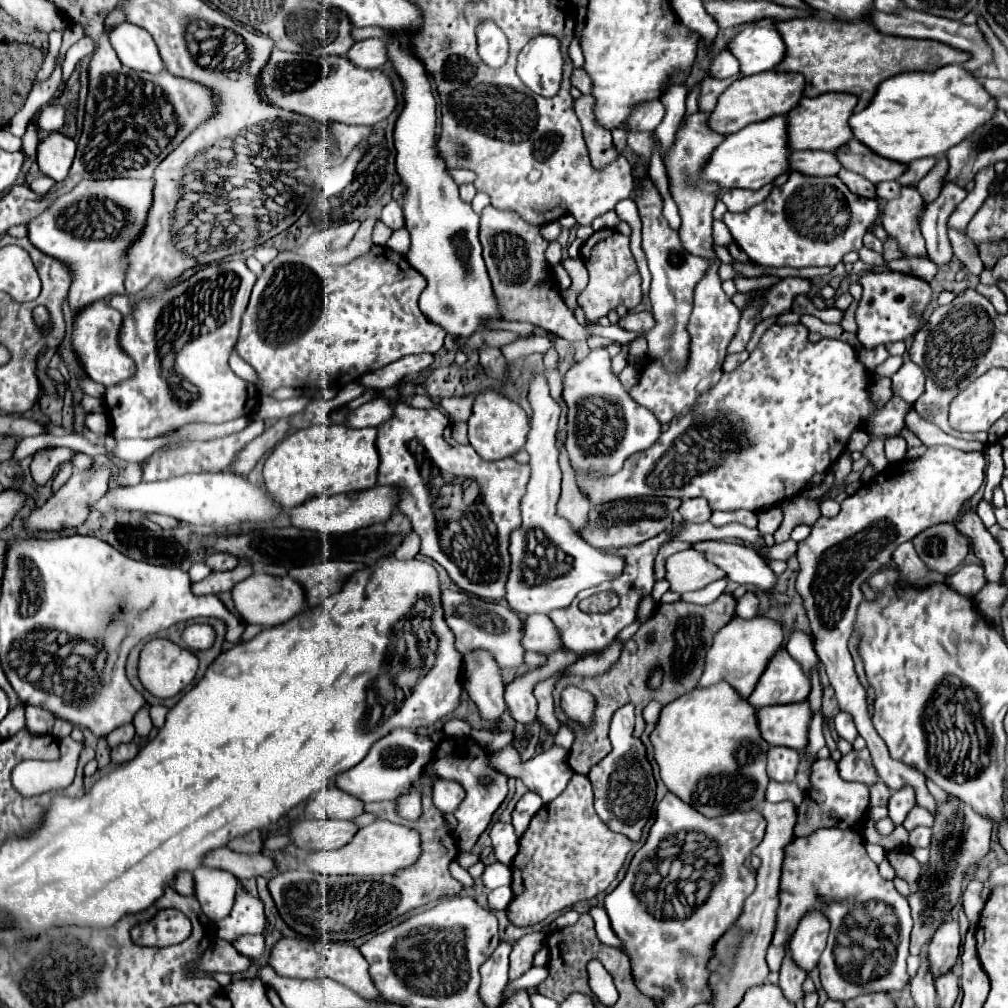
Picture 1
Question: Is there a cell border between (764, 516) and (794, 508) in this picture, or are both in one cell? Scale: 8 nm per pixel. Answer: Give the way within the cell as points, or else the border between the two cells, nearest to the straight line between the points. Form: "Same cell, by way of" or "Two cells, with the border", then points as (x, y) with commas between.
Two cells, with the border (773, 535), (775, 534), (775, 531), (777, 531), (777, 529), (781, 526), (782, 523), (783, 512), (781, 506)

